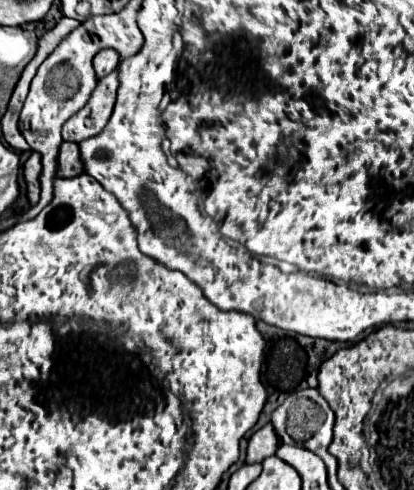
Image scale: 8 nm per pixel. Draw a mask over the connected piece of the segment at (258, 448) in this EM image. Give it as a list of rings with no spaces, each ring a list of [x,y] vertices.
[[[266,424],[264,428],[256,430],[252,434],[252,438],[248,440],[248,454],[246,454],[246,462],[254,464],[254,462],[262,462],[264,458],[272,456],[278,448],[278,436],[274,432],[274,428],[270,424]]]

